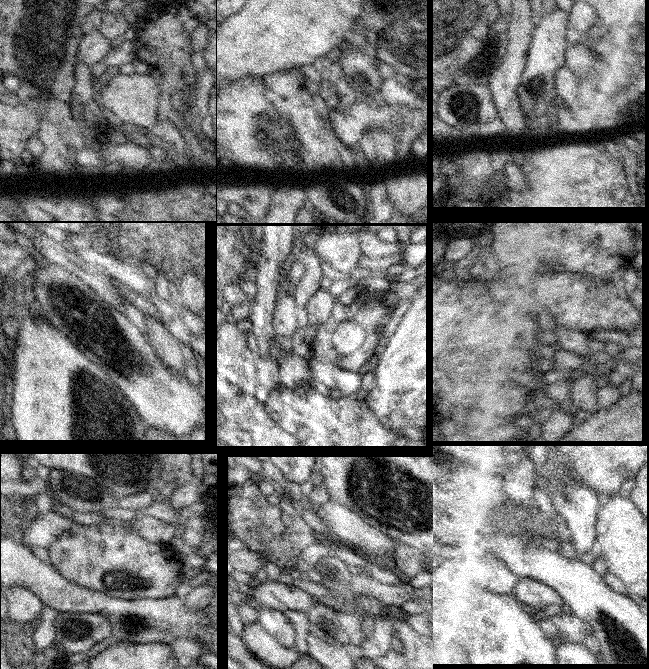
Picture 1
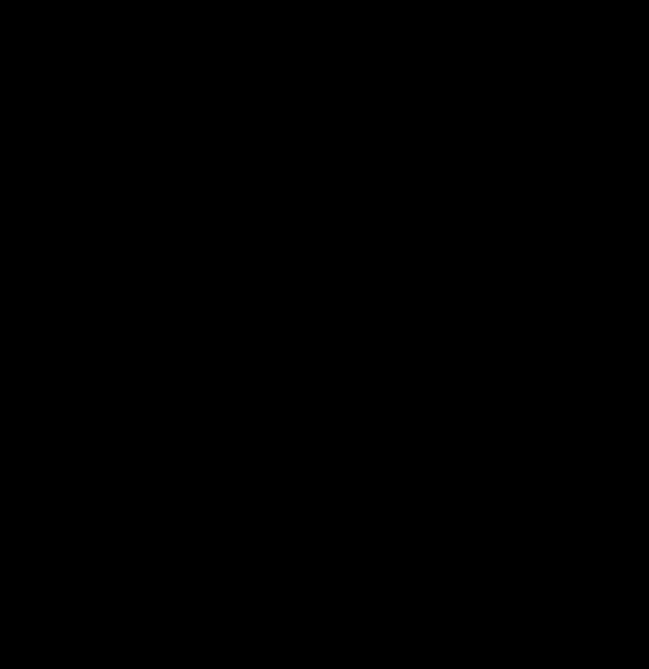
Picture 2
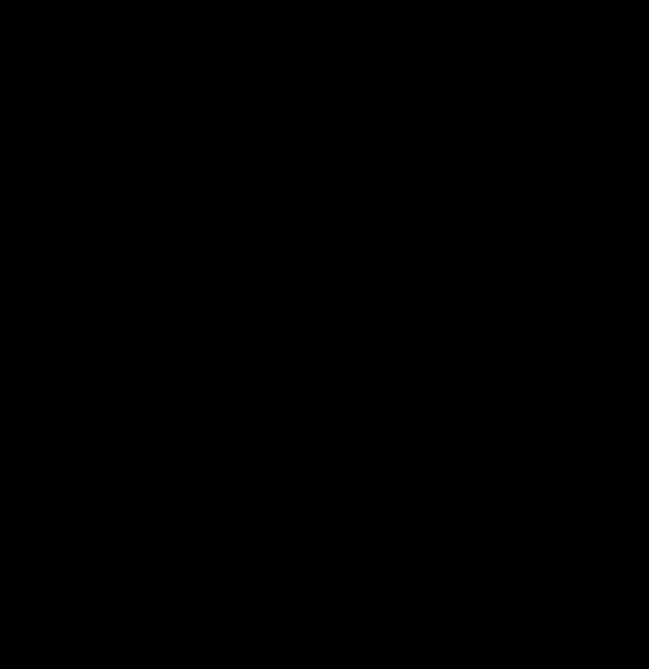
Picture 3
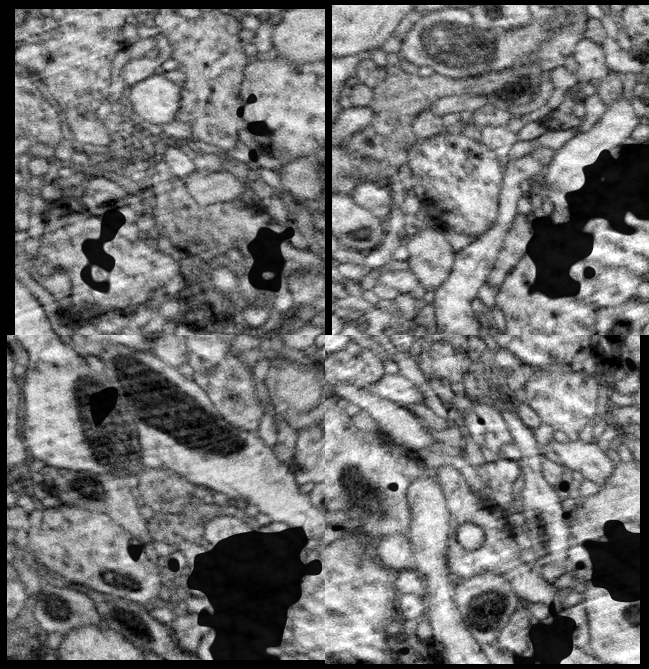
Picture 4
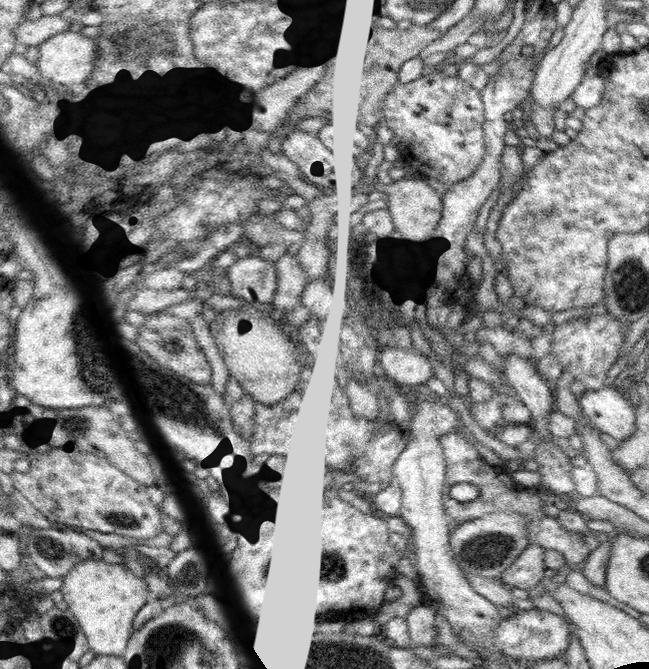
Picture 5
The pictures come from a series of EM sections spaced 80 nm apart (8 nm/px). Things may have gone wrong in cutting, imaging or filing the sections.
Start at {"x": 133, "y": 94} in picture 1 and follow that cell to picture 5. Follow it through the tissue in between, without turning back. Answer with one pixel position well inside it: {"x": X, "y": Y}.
{"x": 66, "y": 57}

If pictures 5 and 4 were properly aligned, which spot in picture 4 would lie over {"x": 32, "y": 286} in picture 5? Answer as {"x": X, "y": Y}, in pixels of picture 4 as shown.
{"x": 25, "y": 346}

